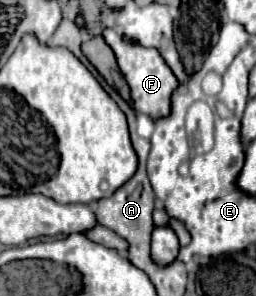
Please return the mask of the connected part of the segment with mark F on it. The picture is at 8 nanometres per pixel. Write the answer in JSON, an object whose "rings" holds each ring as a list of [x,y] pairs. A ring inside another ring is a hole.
{"rings":[[[103,28],[101,34],[107,40],[107,44],[113,48],[117,62],[119,62],[119,68],[121,68],[121,72],[123,72],[129,88],[131,88],[133,108],[137,112],[147,114],[153,120],[169,116],[171,114],[171,96],[179,88],[179,80],[175,78],[175,74],[171,72],[167,62],[161,58],[161,54],[155,48],[143,48],[143,46],[137,46],[133,42],[127,42],[113,28]]]}

